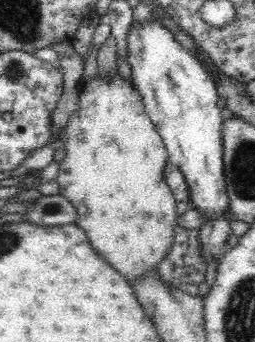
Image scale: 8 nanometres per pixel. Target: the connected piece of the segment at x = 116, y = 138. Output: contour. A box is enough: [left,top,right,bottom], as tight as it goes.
[52,74,177,282]

